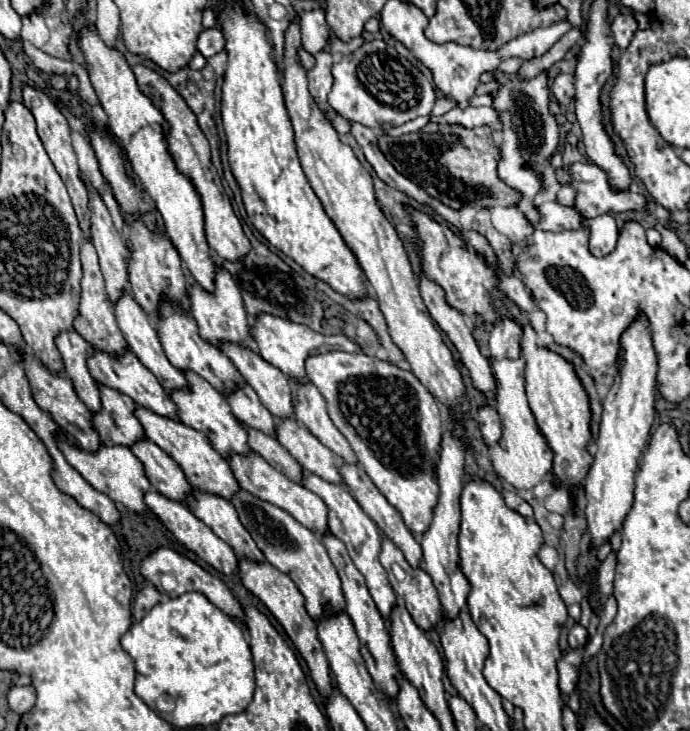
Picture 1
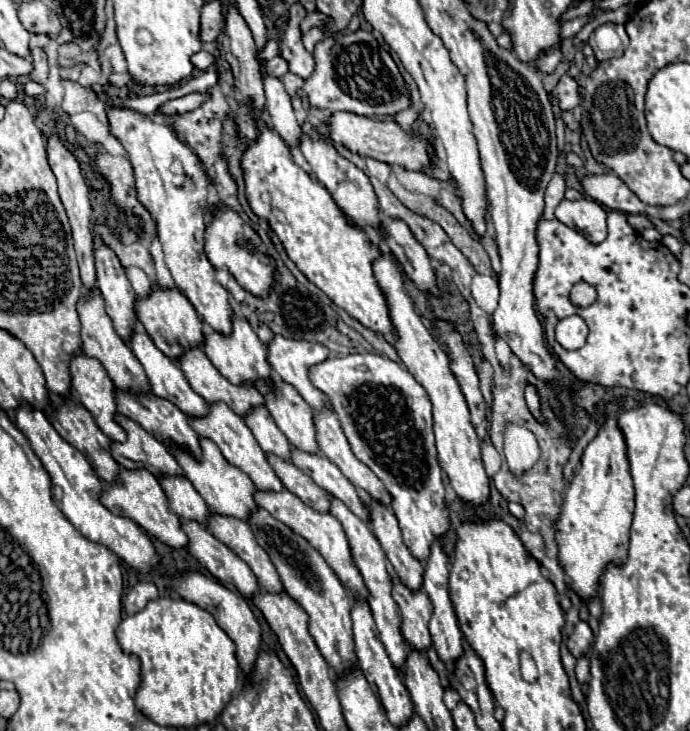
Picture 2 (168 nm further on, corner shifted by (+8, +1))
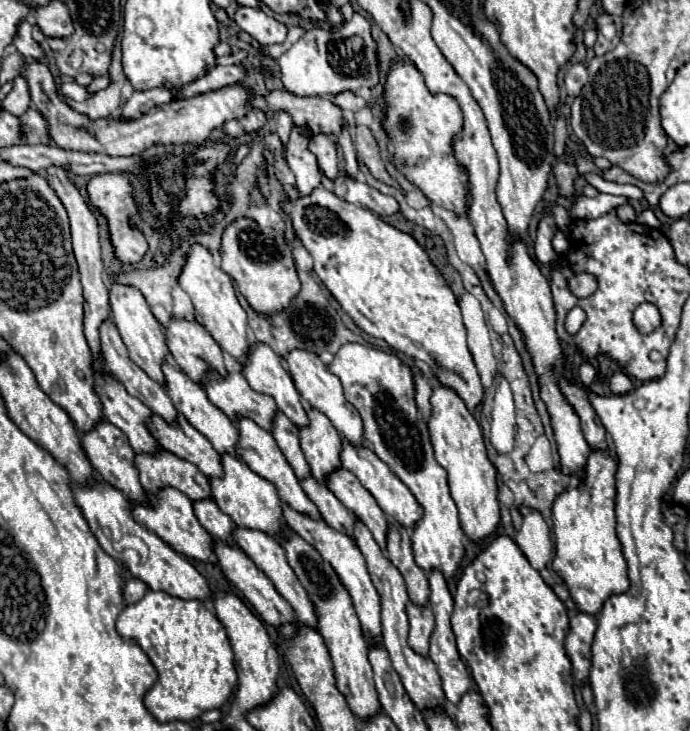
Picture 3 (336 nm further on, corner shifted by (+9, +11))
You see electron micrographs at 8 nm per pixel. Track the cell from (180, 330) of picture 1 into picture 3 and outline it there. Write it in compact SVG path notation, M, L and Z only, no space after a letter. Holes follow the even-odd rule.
M218 373L208 375L208 383L204 385L208 399L230 419L238 421L240 417L248 417L256 421L262 429L272 431L276 417L276 401L268 395L254 391L242 373L232 373L220 377Z

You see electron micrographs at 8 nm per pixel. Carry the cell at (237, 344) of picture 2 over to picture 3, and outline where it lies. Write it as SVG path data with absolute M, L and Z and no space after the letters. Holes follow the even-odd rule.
M256 343L256 347L250 349L248 359L242 365L242 373L254 391L274 397L278 409L294 425L308 427L308 415L302 397L296 391L284 361L272 349L268 349L268 345Z

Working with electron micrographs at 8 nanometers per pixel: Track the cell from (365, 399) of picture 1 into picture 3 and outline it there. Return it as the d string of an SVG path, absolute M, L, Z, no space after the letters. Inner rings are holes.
M348 343L340 347L328 369L342 381L348 401L360 411L364 421L364 439L372 443L372 451L408 485L412 495L424 507L424 517L412 529L412 547L418 567L426 573L438 569L446 581L450 581L464 559L464 533L458 521L456 503L450 497L446 471L434 459L428 427L420 425L420 419L416 417L410 367L394 353Z

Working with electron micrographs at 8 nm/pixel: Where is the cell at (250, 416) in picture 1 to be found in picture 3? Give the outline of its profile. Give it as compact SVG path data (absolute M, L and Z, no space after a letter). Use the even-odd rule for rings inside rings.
M278 413L274 419L272 437L276 439L278 447L286 455L286 459L292 465L298 479L308 479L310 477L310 465L304 459L298 429L296 429L296 425L292 425L292 421L288 421L288 417L284 417L284 413Z

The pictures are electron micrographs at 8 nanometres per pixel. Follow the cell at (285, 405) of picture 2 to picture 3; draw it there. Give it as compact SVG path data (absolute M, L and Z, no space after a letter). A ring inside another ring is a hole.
M308 409L308 417L310 425L300 429L302 451L312 469L312 477L320 485L326 485L326 477L342 467L342 437L322 413L316 413L316 409Z

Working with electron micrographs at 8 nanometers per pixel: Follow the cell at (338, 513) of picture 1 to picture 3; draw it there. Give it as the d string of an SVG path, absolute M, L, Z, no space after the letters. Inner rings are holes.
M356 521L356 529L354 529L354 537L358 543L358 549L362 551L366 565L368 565L368 573L372 577L374 587L378 589L378 595L382 599L382 641L384 641L384 649L388 651L388 657L392 661L394 671L400 675L402 685L410 697L410 701L420 709L420 711L430 711L430 709L442 709L444 707L444 691L440 685L440 675L436 673L436 667L432 665L432 661L428 657L420 657L416 651L410 649L408 645L408 617L406 617L406 603L408 603L408 591L406 591L406 583L404 577L400 575L400 571L384 557L384 553L380 551L380 547L376 545L372 533L368 531L368 527L362 521Z

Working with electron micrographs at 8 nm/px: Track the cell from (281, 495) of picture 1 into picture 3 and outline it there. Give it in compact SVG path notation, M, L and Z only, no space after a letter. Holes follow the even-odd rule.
M288 505L284 507L284 519L288 521L288 527L294 533L298 533L306 543L310 543L322 555L322 559L332 565L332 569L336 571L338 579L342 581L342 585L346 587L346 591L352 597L354 609L356 609L358 619L362 623L362 631L368 637L368 643L374 645L374 647L380 647L382 645L382 633L380 633L380 597L378 597L376 587L370 581L370 575L368 575L368 569L366 569L366 561L364 561L360 549L356 547L356 543L348 535L344 535L344 533L328 527L324 521L312 521L310 517L294 511Z

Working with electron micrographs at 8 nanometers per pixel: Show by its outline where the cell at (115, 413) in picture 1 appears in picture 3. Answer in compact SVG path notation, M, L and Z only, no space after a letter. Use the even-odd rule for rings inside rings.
M160 451L156 455L136 455L136 467L140 471L140 483L152 495L158 495L164 487L182 491L192 501L212 499L210 481L200 469L174 453Z

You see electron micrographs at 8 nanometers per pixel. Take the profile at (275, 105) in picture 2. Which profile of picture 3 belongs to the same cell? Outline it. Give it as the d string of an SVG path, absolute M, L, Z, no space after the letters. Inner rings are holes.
M294 127L290 133L290 141L286 147L286 161L290 171L296 177L296 187L302 197L310 195L316 187L320 187L320 171L316 157L308 151L308 133L300 127Z

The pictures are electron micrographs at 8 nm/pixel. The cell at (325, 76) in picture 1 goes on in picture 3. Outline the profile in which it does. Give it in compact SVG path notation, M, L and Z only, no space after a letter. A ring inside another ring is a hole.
M238 5L234 13L236 25L246 31L250 37L254 37L260 45L272 45L272 43L284 43L286 39L286 25L276 21L274 17L266 15L260 7L246 7Z

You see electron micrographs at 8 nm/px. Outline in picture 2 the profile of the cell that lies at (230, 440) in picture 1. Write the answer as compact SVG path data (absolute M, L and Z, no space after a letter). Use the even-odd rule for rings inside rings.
M209 403L209 413L203 417L189 417L189 425L193 427L193 431L199 437L207 437L211 441L215 441L215 445L219 447L219 451L223 453L223 457L239 467L243 473L249 475L249 479L255 483L257 489L269 489L269 491L279 491L283 487L283 483L277 479L275 471L269 467L267 457L263 453L263 449L259 447L259 443L255 441L253 433L249 431L249 427L243 423L243 419L233 413L225 403Z

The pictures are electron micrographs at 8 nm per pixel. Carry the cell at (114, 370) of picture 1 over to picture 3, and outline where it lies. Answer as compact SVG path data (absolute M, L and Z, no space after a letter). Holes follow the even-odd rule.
M152 415L148 427L164 449L168 449L170 453L184 461L192 461L192 465L196 465L206 477L214 479L224 475L220 455L216 453L216 449L202 433L188 425L184 417L178 415L176 423L168 425L162 417Z

